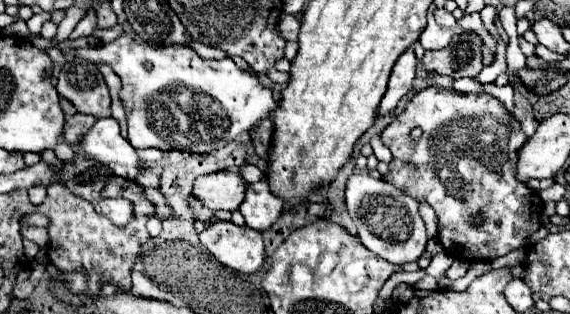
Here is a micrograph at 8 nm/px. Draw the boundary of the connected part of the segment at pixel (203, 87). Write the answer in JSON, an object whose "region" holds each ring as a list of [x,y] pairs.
{"region":[[[126,33],[120,35],[114,43],[102,47],[98,45],[94,49],[68,49],[66,53],[88,59],[92,63],[108,63],[122,79],[120,97],[128,119],[128,141],[136,149],[158,147],[162,151],[178,149],[208,153],[210,147],[226,147],[226,141],[236,139],[244,131],[252,131],[258,121],[262,121],[264,117],[272,117],[272,113],[278,109],[278,101],[274,99],[272,89],[262,87],[254,75],[242,71],[230,57],[222,61],[208,61],[190,47],[154,47],[142,41],[134,41]]]}

